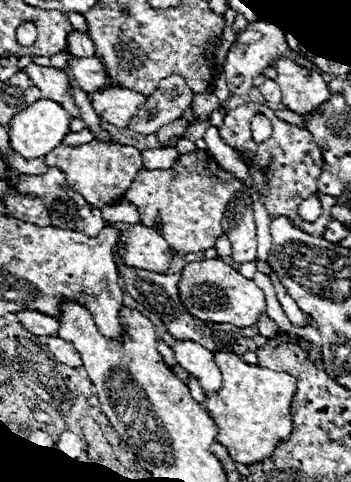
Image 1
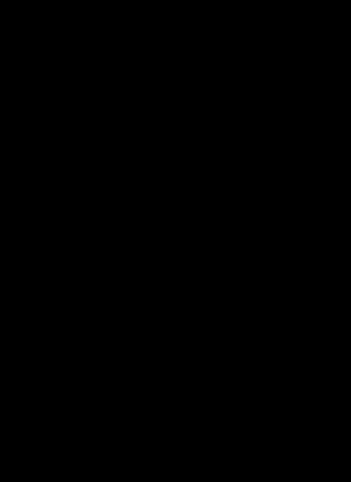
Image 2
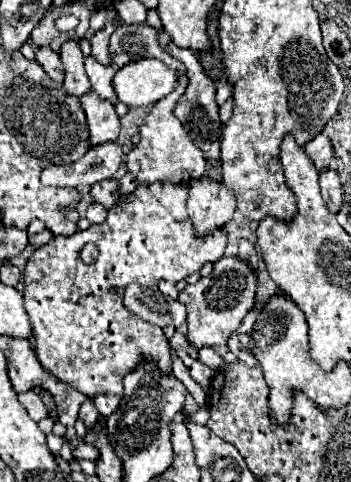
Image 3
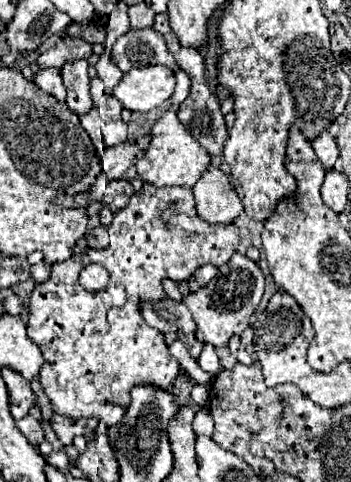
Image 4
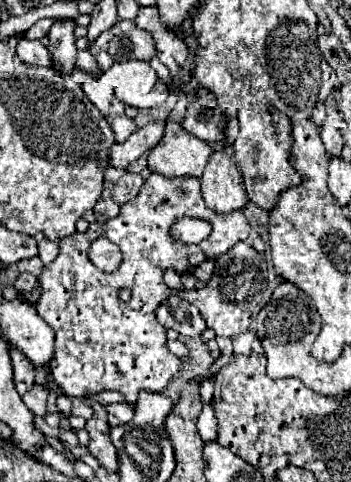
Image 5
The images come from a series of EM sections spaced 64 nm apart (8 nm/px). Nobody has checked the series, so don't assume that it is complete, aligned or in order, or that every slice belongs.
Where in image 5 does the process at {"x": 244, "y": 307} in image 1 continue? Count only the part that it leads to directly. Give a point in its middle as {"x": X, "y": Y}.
{"x": 227, "y": 303}

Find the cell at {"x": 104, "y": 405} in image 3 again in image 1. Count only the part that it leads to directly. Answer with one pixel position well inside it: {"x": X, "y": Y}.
{"x": 335, "y": 233}

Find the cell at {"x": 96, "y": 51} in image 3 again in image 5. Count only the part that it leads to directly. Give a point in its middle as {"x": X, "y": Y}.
{"x": 105, "y": 15}

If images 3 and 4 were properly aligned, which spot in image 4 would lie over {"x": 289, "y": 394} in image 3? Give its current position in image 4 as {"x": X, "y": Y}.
{"x": 293, "y": 400}

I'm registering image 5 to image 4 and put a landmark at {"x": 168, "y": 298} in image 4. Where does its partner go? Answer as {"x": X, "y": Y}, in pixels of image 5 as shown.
{"x": 173, "y": 294}

